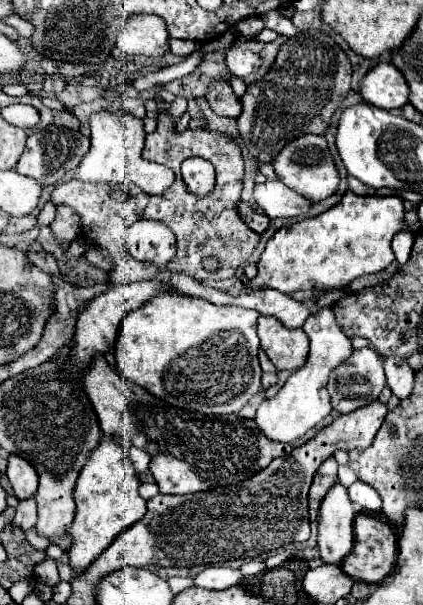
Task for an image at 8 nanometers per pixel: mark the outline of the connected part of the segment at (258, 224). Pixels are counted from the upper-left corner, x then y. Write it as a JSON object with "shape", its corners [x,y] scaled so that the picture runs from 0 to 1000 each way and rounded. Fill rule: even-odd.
{"shape":[[[612,350],[574,354],[574,360],[579,360],[579,370],[584,370],[593,380],[603,380],[608,387],[626,383],[626,380],[631,380],[631,374],[636,374],[636,360],[631,360],[626,354],[612,354]]]}

